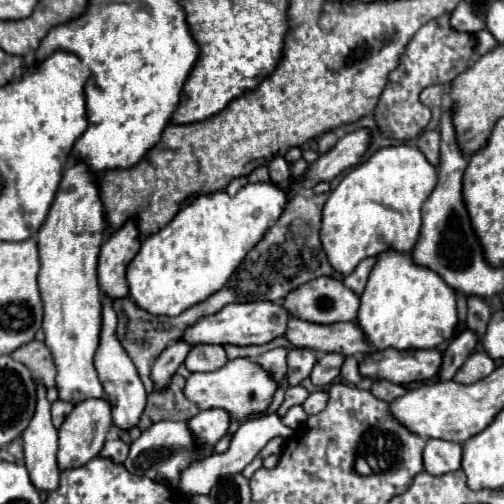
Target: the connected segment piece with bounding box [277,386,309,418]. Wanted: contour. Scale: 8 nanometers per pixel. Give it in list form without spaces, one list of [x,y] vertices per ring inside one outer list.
[[[291,386],[291,388],[287,388],[287,392],[285,392],[285,400],[283,400],[281,406],[277,408],[277,416],[283,418],[291,406],[303,404],[307,396],[309,396],[309,392],[307,392],[303,386]]]

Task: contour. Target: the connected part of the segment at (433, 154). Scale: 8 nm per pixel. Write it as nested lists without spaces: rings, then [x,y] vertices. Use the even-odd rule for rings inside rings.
[[[425,130],[417,140],[417,148],[425,154],[425,158],[433,166],[439,164],[439,142],[441,142],[441,138],[439,138],[439,132],[435,132],[435,130]]]

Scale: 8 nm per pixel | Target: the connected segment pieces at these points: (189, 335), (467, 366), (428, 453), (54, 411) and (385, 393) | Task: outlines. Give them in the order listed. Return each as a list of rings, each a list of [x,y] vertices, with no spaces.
[[[247,302],[247,304],[231,304],[223,310],[209,314],[207,318],[199,318],[195,326],[189,326],[181,340],[189,346],[195,344],[235,344],[235,346],[249,346],[249,344],[267,344],[277,336],[285,334],[289,314],[283,310],[283,306],[273,302]]]
[[[473,352],[463,362],[463,366],[457,370],[453,380],[459,384],[473,384],[473,382],[489,376],[493,370],[495,370],[495,362],[485,352]]]
[[[427,440],[423,450],[425,472],[431,476],[443,476],[461,468],[461,446],[447,440]]]
[[[57,400],[53,402],[51,406],[51,416],[53,416],[53,426],[59,428],[61,422],[67,418],[67,414],[73,410],[73,404],[71,402],[63,402],[63,400]]]
[[[377,380],[377,382],[371,384],[369,392],[371,392],[375,398],[383,400],[383,402],[391,402],[391,400],[395,400],[397,396],[405,394],[405,388],[399,386],[399,384],[391,384],[391,382],[387,382],[387,380]]]

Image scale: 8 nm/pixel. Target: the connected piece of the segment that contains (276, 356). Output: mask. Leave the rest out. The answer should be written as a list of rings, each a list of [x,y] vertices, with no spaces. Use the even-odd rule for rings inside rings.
[[[275,348],[275,350],[269,350],[269,352],[261,354],[259,358],[255,358],[255,362],[259,362],[259,366],[263,366],[263,370],[271,372],[271,378],[275,378],[275,382],[281,384],[287,374],[285,356],[287,356],[285,348]]]

